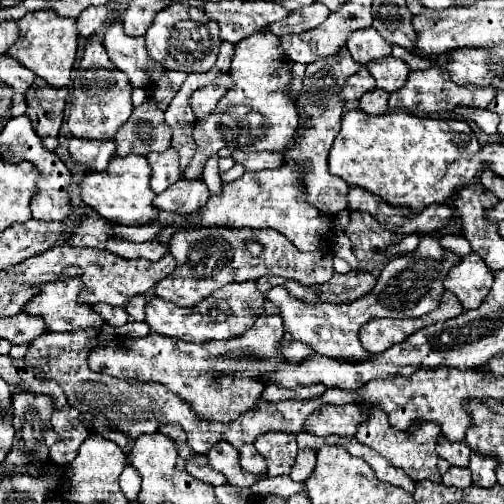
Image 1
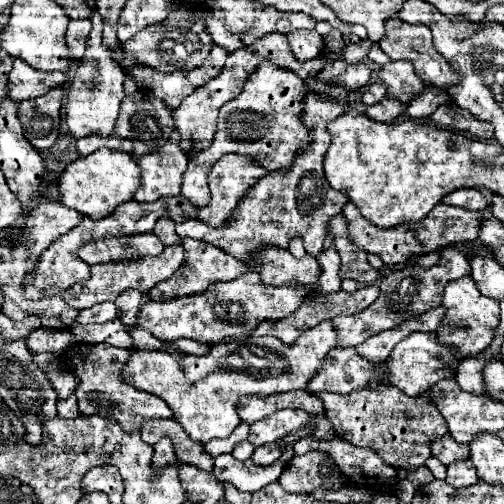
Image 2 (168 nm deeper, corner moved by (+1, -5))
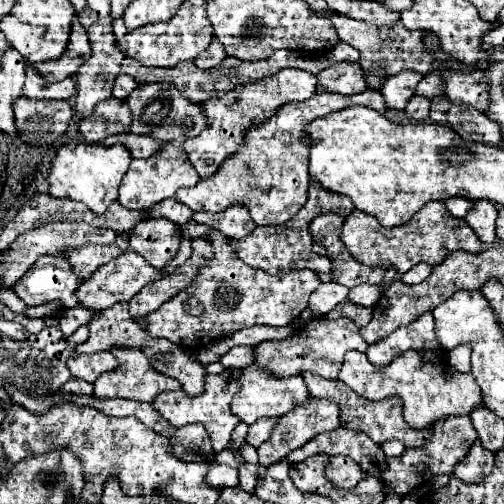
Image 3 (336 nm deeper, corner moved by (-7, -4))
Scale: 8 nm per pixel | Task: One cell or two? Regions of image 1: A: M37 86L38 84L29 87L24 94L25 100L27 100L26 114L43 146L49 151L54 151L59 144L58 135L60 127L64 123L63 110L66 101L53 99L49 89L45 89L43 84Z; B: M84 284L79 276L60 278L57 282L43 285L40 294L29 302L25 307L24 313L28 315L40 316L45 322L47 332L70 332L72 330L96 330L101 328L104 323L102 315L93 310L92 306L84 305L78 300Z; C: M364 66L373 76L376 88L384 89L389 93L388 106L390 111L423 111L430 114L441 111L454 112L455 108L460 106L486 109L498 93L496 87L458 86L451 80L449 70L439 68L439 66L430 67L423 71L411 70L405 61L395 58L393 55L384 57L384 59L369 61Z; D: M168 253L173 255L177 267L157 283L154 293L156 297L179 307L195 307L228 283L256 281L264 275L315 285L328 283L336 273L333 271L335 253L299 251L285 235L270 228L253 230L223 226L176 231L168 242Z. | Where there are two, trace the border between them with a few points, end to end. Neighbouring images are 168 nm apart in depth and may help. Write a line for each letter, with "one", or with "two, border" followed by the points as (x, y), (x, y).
A: one
B: one
C: two, border (412, 70), (400, 87), (389, 93)
D: one

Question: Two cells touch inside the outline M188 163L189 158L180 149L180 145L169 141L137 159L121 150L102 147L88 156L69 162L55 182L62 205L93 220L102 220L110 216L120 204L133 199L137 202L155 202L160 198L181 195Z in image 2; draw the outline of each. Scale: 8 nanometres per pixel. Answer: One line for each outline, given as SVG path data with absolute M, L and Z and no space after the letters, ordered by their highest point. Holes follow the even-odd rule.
M166 141L148 155L136 159L140 167L140 184L132 198L137 202L155 202L160 198L181 195L189 158L179 144Z
M106 147L69 162L58 175L55 182L62 205L93 220L102 220L110 216L120 204L133 200L132 196L140 184L140 167L136 159L131 154Z

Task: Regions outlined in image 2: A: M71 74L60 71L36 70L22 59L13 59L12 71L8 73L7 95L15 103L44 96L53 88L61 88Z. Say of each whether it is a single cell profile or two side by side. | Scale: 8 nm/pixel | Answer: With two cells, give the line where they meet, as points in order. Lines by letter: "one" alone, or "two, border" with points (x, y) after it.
A: one

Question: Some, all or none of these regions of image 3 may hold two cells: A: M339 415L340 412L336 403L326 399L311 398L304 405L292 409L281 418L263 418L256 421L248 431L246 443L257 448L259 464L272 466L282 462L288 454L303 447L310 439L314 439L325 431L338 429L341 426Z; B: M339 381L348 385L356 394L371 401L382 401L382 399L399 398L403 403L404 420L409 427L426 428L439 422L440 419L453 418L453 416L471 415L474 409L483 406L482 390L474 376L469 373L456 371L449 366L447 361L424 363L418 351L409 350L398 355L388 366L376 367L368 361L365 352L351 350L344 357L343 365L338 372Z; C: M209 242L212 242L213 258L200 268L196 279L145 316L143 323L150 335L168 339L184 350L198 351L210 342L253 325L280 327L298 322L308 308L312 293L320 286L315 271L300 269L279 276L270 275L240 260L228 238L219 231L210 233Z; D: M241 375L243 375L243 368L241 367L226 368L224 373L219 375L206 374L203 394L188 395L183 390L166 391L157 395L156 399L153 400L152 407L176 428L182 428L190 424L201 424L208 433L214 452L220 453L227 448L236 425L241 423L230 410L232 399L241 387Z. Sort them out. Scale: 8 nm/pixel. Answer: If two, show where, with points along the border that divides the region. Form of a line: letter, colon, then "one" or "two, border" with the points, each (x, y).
A: two, border (280, 418), (267, 439), (256, 447)
B: one
C: one
D: one

